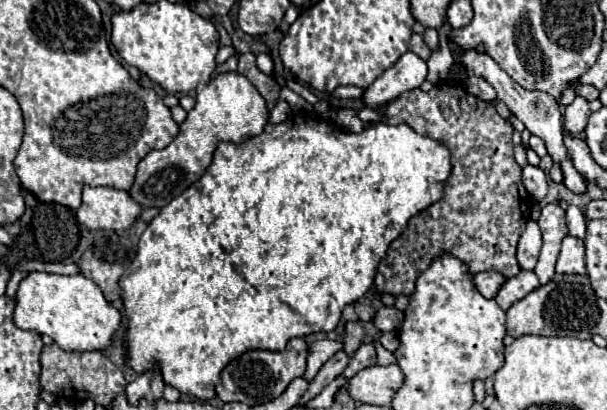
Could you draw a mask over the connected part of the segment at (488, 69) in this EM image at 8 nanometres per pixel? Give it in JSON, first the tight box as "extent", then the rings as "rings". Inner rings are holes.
{"extent":[457,51,587,193],"rings":[[[467,51],[467,53],[459,55],[457,59],[467,67],[467,71],[473,71],[475,75],[487,79],[487,81],[495,87],[497,99],[501,99],[501,101],[513,111],[513,115],[515,115],[519,121],[525,123],[525,127],[527,127],[533,135],[537,135],[537,137],[541,137],[541,139],[545,141],[547,151],[549,151],[553,163],[557,163],[557,165],[561,167],[561,171],[563,171],[563,185],[565,185],[569,191],[573,191],[573,193],[585,193],[585,191],[587,191],[587,181],[585,181],[585,177],[575,169],[575,165],[571,165],[571,157],[567,157],[567,149],[563,149],[563,125],[561,125],[561,113],[559,113],[559,105],[557,105],[555,97],[551,97],[549,93],[523,89],[523,87],[517,85],[491,57],[483,55],[483,53]]]}

